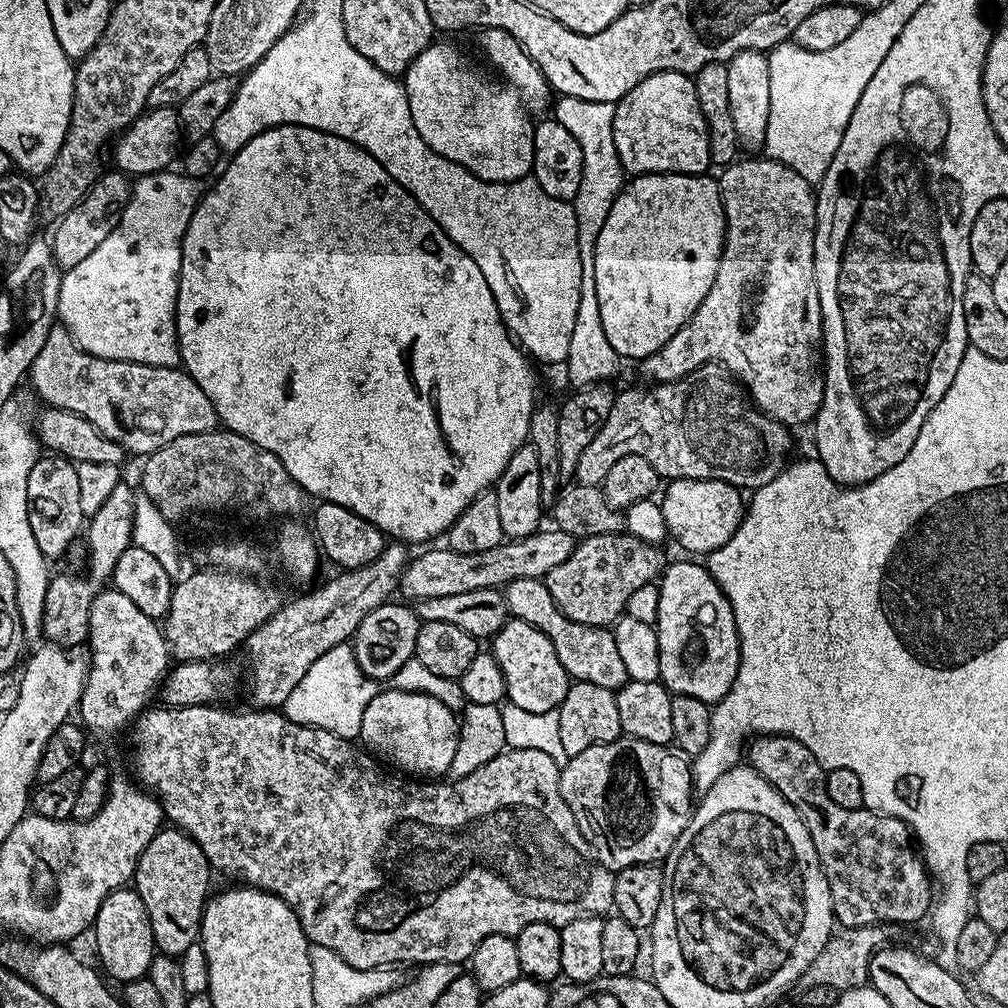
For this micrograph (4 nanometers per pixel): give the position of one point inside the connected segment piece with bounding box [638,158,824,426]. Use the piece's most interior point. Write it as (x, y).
(762, 321)

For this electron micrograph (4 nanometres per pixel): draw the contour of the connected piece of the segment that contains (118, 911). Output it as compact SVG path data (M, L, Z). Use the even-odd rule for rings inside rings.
M131 887L117 888L102 902L96 915L94 933L96 932L96 952L100 955L99 967L109 977L127 982L143 980L148 975L150 964L158 954L154 934L150 930L150 918L142 898Z

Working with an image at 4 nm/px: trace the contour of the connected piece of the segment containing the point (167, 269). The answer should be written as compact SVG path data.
M165 170L139 177L132 185L130 202L126 206L126 210L122 210L122 218L118 222L118 226L114 226L114 230L110 230L110 235L83 262L78 262L78 266L67 269L60 277L60 289L56 295L59 323L67 328L70 335L75 338L79 348L98 358L125 360L128 364L149 364L150 366L166 366L167 368L175 368L180 364L180 351L176 345L176 299L178 298L178 282L180 281L180 263L182 262L180 247L184 241L186 226L190 226L190 218L200 205L202 188L191 176L185 176L179 171L176 171L177 173L172 171Z

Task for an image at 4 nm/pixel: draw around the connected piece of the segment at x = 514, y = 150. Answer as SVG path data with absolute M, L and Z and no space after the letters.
M429 44L418 58L403 73L402 83L408 92L410 118L414 118L414 126L418 134L422 134L422 142L430 146L442 158L450 158L450 162L458 162L466 170L470 170L478 178L490 182L510 182L521 180L532 170L534 158L533 117L524 107L520 91L503 79L491 80L480 72L468 68L464 56L452 44Z

